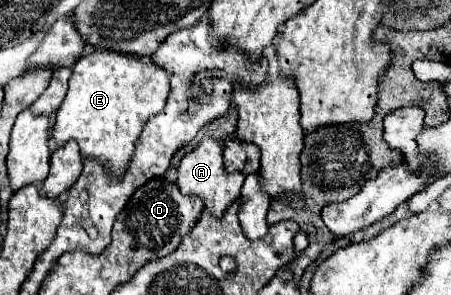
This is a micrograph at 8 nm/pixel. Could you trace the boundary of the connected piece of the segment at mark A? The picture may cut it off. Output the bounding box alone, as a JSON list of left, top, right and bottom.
[176,140,244,216]

